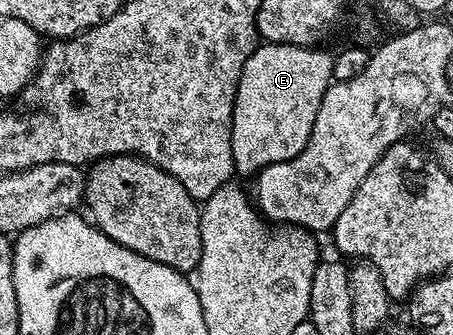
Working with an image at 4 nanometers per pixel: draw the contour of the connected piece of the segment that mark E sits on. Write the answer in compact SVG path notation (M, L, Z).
M260 43L246 59L232 116L232 158L237 174L255 175L267 165L294 159L306 147L322 95L333 82L333 54L320 48Z

